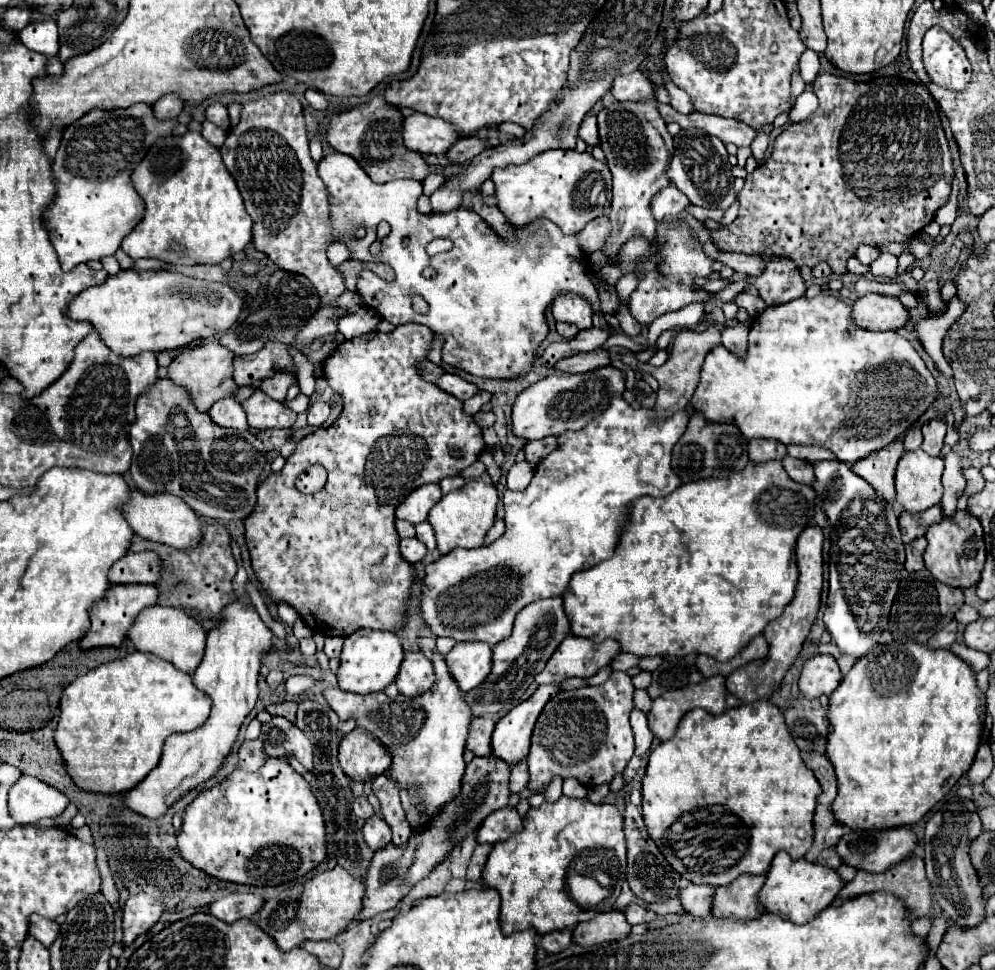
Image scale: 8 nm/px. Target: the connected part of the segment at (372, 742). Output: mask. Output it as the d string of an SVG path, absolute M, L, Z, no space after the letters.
M356 726L342 738L338 762L346 776L358 782L366 782L376 774L390 770L392 754L388 754L388 750L384 750L380 742L368 734L368 730L360 730L360 726Z

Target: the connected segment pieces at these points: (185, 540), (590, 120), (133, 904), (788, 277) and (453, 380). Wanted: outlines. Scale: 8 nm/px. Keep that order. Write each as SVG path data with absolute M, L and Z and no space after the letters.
M132 488L132 498L130 498L130 502L126 502L122 512L124 512L124 518L128 520L128 524L132 526L134 534L138 534L146 540L152 540L152 542L160 542L160 544L166 544L166 546L172 546L178 550L190 550L202 538L200 516L182 498L176 498L174 494L146 496L138 488Z
M594 114L584 118L584 122L580 124L580 132L578 134L586 144L590 144L590 146L598 144L598 128L596 128L596 116Z
M134 894L126 900L124 906L124 918L122 918L122 928L124 928L124 944L128 946L138 934L148 932L162 916L166 906L150 896L150 894Z
M772 258L766 270L758 278L748 278L748 282L758 288L760 298L768 306L792 302L806 292L798 266L788 258Z
M444 374L438 382L436 382L436 386L440 386L442 390L446 390L448 394L452 394L452 396L456 396L458 400L468 400L468 398L472 398L476 392L478 392L478 386L476 384L472 384L472 382L466 382L464 378L460 378L460 376L456 376L456 374Z

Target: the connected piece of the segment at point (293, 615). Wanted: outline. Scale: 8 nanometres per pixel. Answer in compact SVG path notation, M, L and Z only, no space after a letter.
M286 604L278 606L278 616L286 626L294 626L294 622L298 620L298 612L292 606L286 606Z

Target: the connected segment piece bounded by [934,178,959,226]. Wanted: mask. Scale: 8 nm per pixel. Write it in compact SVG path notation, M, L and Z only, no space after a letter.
M954 178L952 182L951 195L948 202L942 206L936 213L934 221L936 221L940 226L948 225L951 226L956 218L958 209L958 195L959 186L958 180Z

